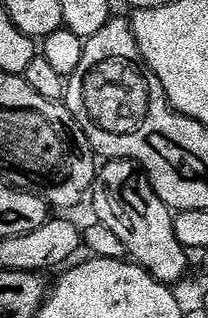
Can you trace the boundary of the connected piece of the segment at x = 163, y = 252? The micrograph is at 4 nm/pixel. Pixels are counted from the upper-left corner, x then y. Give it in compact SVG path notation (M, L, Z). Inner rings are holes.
M108 159L107 164L95 173L93 191L89 200L95 203L94 219L109 226L125 246L127 256L161 283L175 286L175 283L187 272L188 249L177 242L175 218L153 190L146 170L132 160Z

